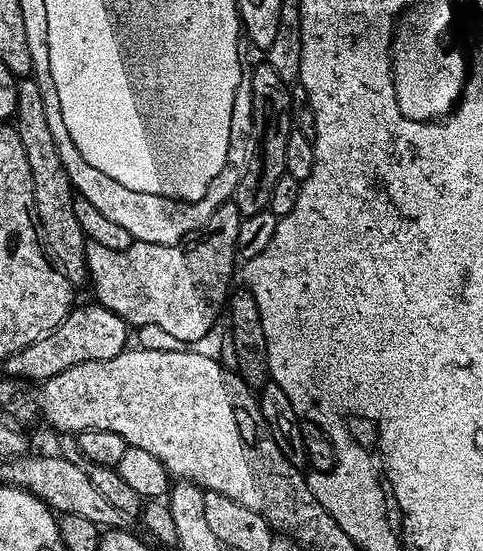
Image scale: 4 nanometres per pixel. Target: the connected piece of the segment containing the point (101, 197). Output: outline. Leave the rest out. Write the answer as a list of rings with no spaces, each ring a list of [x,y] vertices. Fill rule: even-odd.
[[[38,66],[35,67],[32,76],[42,91],[48,126],[52,129],[52,138],[56,138],[56,150],[60,150],[60,162],[64,162],[64,170],[68,170],[68,178],[74,183],[75,193],[92,202],[92,206],[96,206],[96,210],[100,210],[100,214],[104,214],[108,222],[116,222],[124,226],[124,230],[128,230],[128,234],[132,234],[134,240],[153,244],[177,244],[197,232],[202,223],[221,204],[227,203],[233,197],[234,188],[239,180],[234,177],[234,156],[230,151],[225,154],[222,167],[215,172],[214,176],[211,176],[201,196],[197,197],[174,196],[170,193],[131,188],[129,184],[124,184],[117,177],[110,176],[109,172],[98,168],[98,165],[94,165],[93,161],[86,157],[74,140],[73,133],[68,131],[54,71],[47,66]],[[222,172],[230,172],[230,180],[226,180]]]

